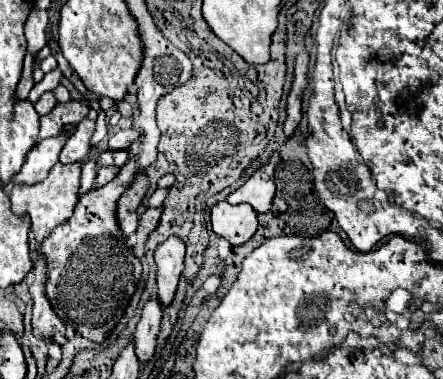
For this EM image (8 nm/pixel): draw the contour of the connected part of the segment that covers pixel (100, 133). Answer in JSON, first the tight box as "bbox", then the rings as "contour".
{"bbox":[91,110,107,147],"contour":[[[101,110],[96,119],[96,130],[91,138],[91,146],[95,147],[107,134],[105,113]]]}

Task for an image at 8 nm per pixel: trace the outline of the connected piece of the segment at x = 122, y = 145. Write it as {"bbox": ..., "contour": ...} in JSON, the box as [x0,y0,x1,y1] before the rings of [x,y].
{"bbox":[107,128,139,150],"contour":[[[129,128],[129,130],[119,130],[113,138],[109,138],[107,146],[109,150],[127,150],[131,146],[131,142],[139,136],[139,132],[135,128]]]}

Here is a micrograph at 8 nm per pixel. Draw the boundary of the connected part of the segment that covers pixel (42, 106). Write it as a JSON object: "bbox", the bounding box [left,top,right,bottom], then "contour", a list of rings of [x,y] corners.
{"bbox":[35,90,57,116],"contour":[[[49,90],[49,92],[45,92],[39,100],[37,100],[37,104],[35,104],[35,110],[39,112],[39,116],[43,116],[43,114],[49,114],[53,108],[57,106],[57,98],[55,98],[55,92],[53,90]]]}

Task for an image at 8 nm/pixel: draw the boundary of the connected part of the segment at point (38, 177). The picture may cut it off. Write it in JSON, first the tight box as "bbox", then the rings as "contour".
{"bbox":[11,132,71,186],"contour":[[[71,132],[67,136],[41,140],[39,146],[33,146],[27,152],[25,164],[21,166],[21,170],[11,176],[11,184],[31,186],[31,184],[37,184],[37,182],[45,180],[49,170],[59,162],[59,152],[61,152],[61,148],[63,148],[63,144],[69,136],[71,136]]]}

